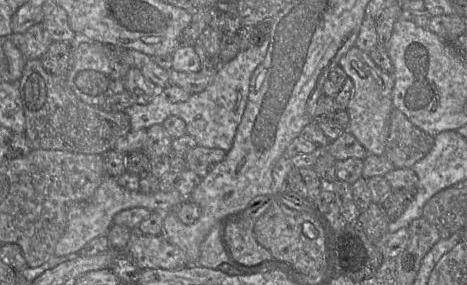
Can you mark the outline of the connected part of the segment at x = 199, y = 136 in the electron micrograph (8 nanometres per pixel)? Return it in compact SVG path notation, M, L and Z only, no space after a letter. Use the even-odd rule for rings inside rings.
M269 36L263 42L240 51L232 60L221 64L214 80L201 92L191 94L185 102L172 103L159 89L152 101L146 105L133 104L124 111L131 122L131 131L148 129L162 124L168 117L176 116L186 123L187 134L193 137L198 146L218 148L228 152L241 122L249 95L250 79L255 69L263 62L269 47Z

